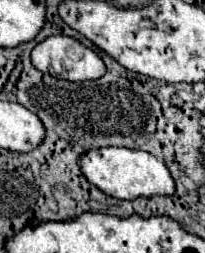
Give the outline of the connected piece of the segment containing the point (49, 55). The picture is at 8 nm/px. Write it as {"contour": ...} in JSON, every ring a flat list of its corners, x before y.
{"contour":[[50,36,32,50,32,64,44,72,70,82,98,80,106,74,102,58,68,36]]}

